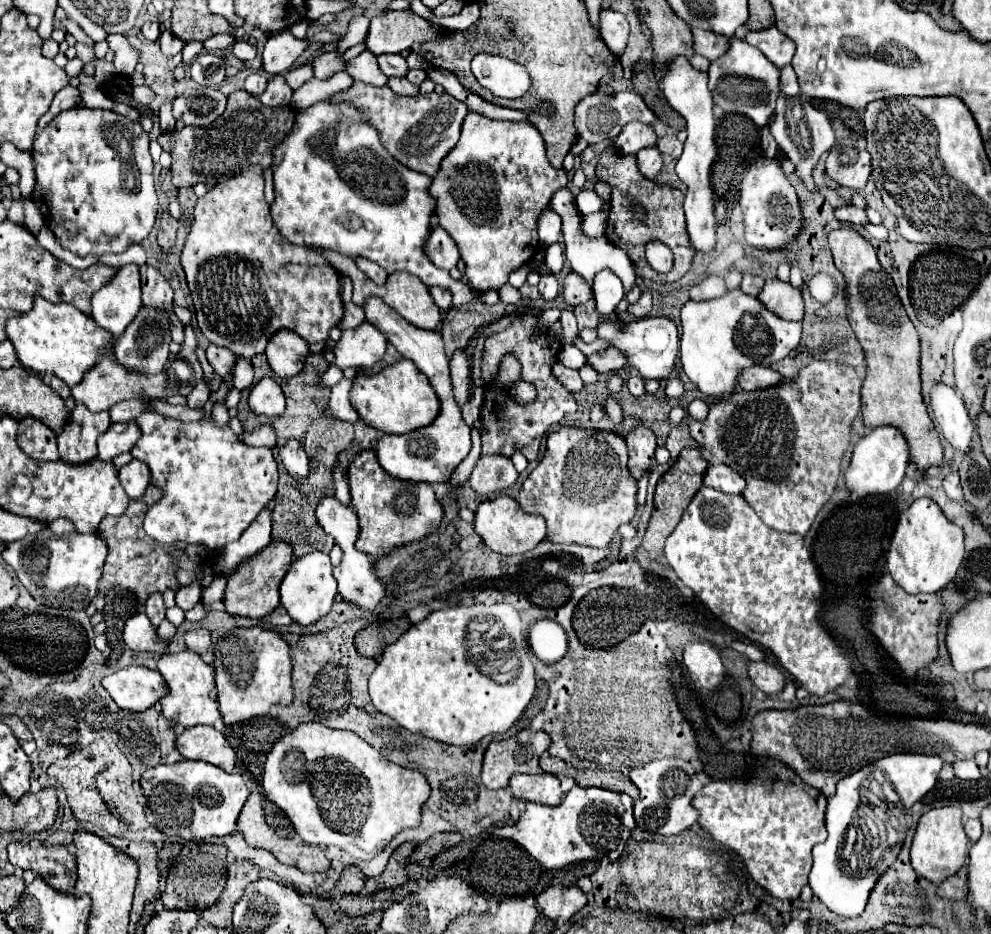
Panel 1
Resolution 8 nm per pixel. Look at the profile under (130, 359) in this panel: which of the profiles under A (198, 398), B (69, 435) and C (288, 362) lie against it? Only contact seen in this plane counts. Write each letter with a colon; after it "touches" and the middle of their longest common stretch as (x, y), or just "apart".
A: apart
B: apart
C: apart

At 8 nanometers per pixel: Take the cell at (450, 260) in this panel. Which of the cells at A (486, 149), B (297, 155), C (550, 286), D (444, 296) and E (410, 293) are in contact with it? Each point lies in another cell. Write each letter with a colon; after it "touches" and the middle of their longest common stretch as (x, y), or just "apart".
A: touches (451, 237)
B: touches (427, 253)
C: apart
D: apart
E: apart

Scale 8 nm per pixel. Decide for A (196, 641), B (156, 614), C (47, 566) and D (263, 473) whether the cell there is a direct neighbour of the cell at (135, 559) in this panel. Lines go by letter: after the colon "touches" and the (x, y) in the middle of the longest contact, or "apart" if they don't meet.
A: apart
B: touches (149, 597)
C: touches (105, 559)
D: touches (154, 538)

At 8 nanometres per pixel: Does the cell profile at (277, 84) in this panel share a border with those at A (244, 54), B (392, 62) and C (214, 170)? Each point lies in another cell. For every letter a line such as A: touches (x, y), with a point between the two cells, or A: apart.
A: apart
B: apart
C: touches (270, 106)

